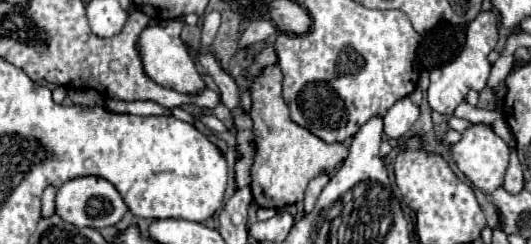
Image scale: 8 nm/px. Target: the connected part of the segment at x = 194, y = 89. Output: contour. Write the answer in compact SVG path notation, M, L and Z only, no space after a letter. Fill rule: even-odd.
M173 19L169 21L167 27L147 27L143 29L141 37L139 37L139 51L141 51L141 59L143 59L143 69L145 73L159 85L169 87L177 93L185 93L185 95L199 95L205 89L205 81L199 75L189 51L185 49L179 33L181 33L183 21Z

